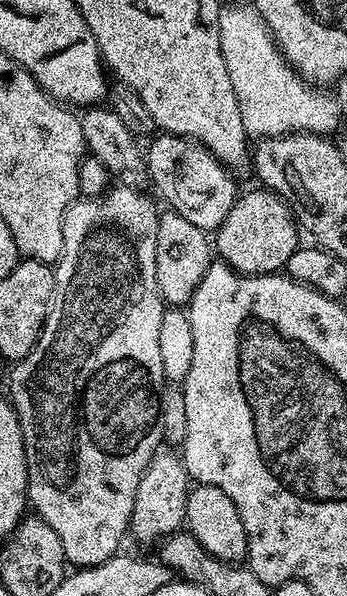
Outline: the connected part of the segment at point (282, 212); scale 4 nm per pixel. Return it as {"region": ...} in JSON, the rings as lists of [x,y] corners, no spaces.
{"region":[[[257,190],[258,192],[244,191],[237,197],[232,208],[229,210],[227,217],[216,231],[216,252],[218,252],[223,261],[229,264],[236,272],[242,273],[243,276],[268,276],[278,274],[283,271],[292,258],[292,254],[300,247],[298,240],[299,225],[296,223],[296,217],[290,210],[290,205],[282,197],[269,190]]]}

